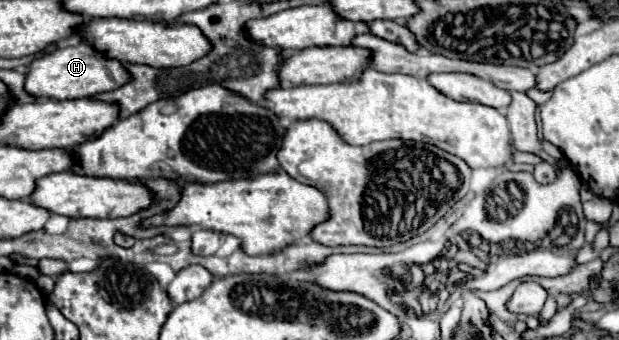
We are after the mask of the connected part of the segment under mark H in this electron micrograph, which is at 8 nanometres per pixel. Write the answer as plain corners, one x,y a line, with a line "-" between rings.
78,42
60,46
54,52
36,58
30,64
30,72
26,76
26,90
38,98
68,100
68,98
90,98
100,92
116,90
126,82
130,82
130,74
126,74
124,62
118,62
116,58
106,58
106,54
98,54
94,46

